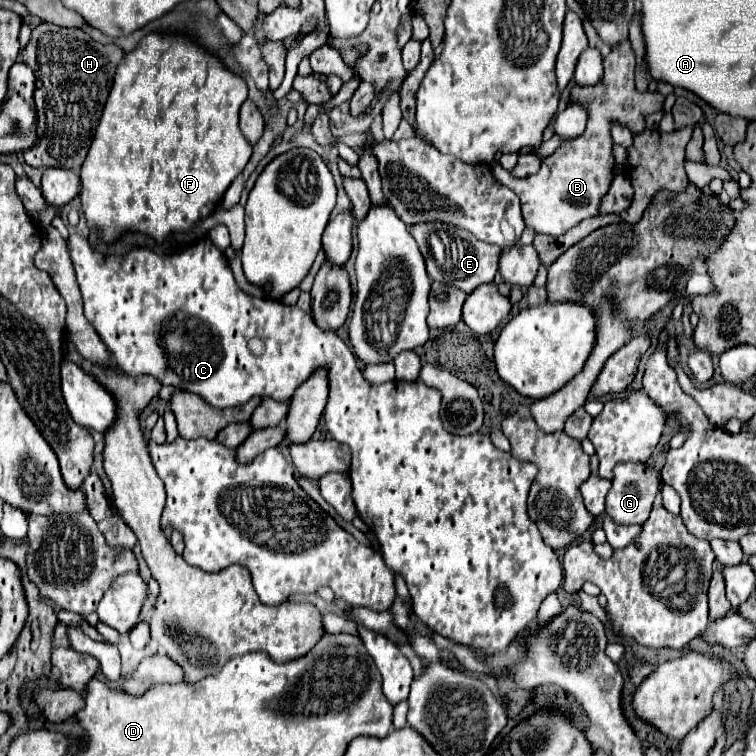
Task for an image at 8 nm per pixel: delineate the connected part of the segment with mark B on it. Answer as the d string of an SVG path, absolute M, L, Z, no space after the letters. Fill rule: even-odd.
M622 42L614 48L604 60L604 78L592 88L576 86L572 90L570 102L580 100L588 106L588 126L580 138L564 142L554 154L542 160L542 166L536 174L526 178L514 178L498 162L492 162L492 172L500 184L516 192L522 202L522 216L528 228L548 236L560 236L566 230L574 228L586 218L598 214L600 198L608 192L612 182L612 138L610 122L620 120L634 134L642 132L646 126L646 116L664 110L664 96L660 92L638 92L634 84L634 52L630 42Z

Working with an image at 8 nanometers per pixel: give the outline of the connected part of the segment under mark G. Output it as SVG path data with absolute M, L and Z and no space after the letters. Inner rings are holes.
M632 462L618 464L614 468L612 488L606 496L606 514L616 524L644 524L650 516L652 502L658 492L660 492L660 480L650 464L632 464Z

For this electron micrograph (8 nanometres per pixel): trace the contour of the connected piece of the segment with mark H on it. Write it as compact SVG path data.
M42 22L32 30L28 46L22 50L22 60L28 64L36 74L36 134L38 142L34 148L24 152L24 158L34 168L68 168L68 170L80 170L88 148L92 144L96 126L100 122L106 98L110 94L116 68L120 60L124 60L124 50L116 44L100 44L96 42L88 32L80 28L60 28L56 24Z

